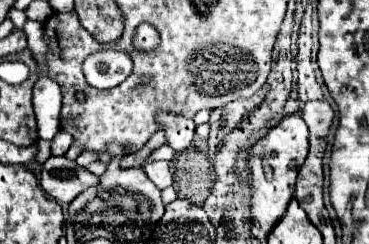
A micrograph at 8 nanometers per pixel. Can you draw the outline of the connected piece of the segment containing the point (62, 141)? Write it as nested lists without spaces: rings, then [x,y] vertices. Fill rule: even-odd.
[[[60,131],[54,139],[52,139],[52,155],[64,155],[68,151],[68,147],[72,145],[74,137],[68,131]]]

